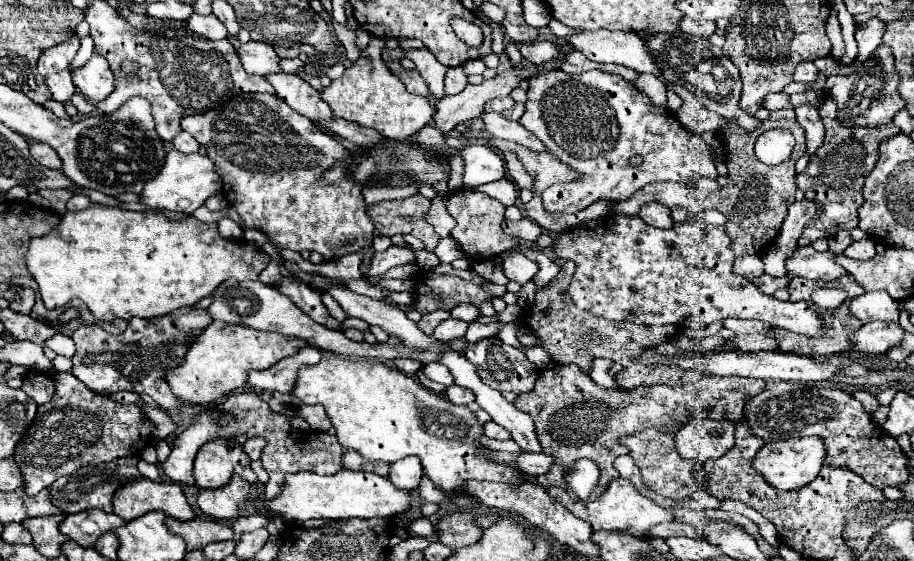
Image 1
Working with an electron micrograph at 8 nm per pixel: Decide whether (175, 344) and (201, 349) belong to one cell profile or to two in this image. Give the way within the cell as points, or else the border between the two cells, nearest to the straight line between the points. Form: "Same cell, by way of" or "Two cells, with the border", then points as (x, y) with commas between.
Two cells, with the border (184, 404), (172, 392), (170, 384), (166, 380), (166, 374), (170, 370), (175, 370), (178, 366), (182, 365), (190, 349), (191, 342)

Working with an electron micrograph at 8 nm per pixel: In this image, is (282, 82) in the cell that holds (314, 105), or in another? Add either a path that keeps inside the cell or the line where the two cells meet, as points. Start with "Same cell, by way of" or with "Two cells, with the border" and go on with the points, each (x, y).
Same cell, by way of (302, 105)

